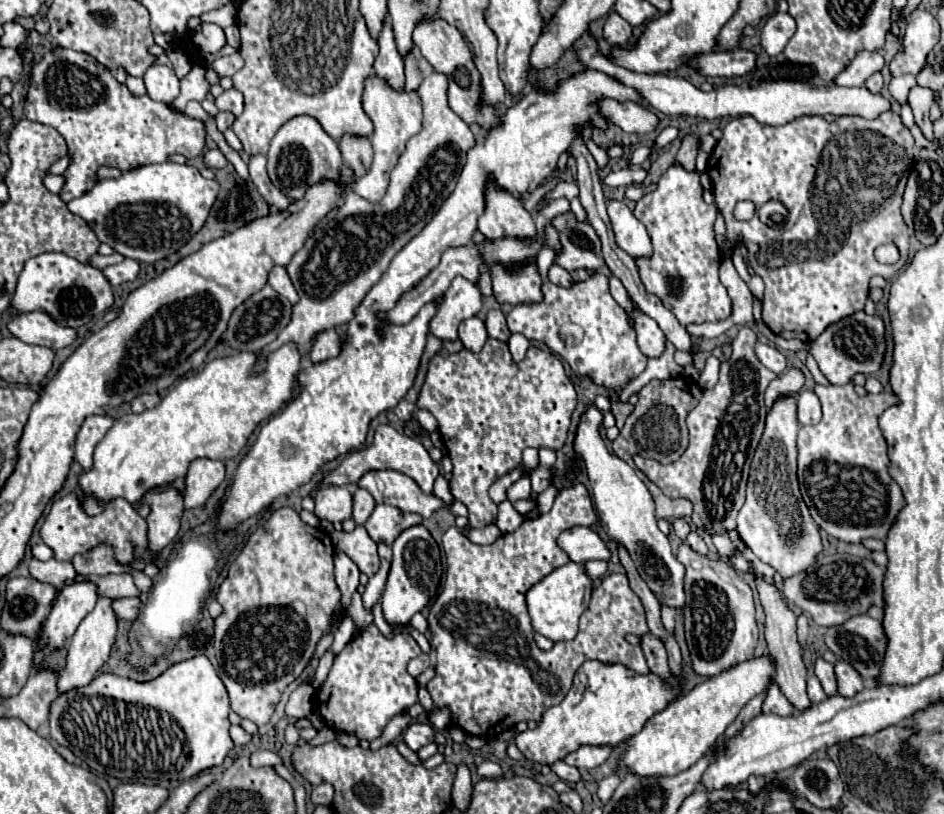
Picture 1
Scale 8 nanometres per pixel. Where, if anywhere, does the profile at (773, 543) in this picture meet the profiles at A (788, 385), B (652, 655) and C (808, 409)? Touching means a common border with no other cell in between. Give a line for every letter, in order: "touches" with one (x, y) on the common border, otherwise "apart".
A: touches (779, 397)
B: apart
C: touches (796, 411)

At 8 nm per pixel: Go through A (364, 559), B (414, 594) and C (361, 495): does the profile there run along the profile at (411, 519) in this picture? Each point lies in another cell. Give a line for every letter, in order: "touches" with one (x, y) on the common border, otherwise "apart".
A: touches (369, 535)
B: touches (403, 530)
C: touches (370, 515)

